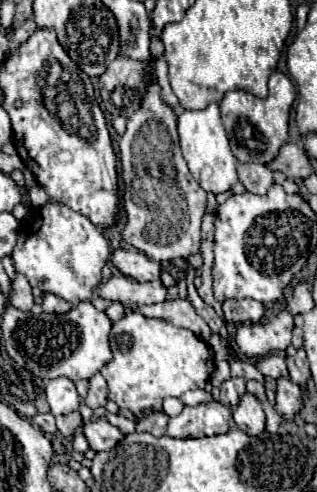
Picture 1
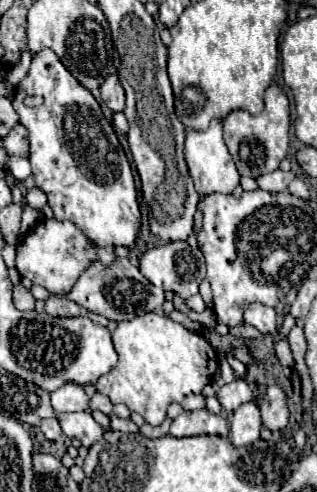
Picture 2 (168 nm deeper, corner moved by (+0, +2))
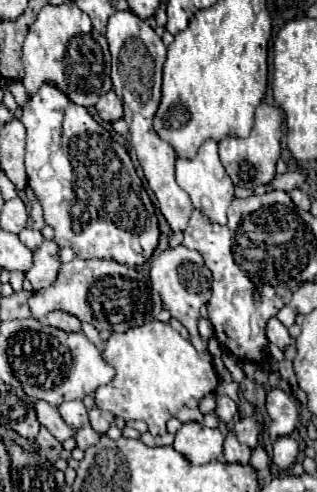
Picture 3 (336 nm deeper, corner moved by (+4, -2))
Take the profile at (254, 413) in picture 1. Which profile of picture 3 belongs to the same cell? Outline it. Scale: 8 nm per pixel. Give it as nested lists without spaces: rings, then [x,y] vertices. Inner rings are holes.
[[[228,432],[224,442],[224,462],[248,462],[250,460],[250,448],[242,442],[238,442],[236,432]]]

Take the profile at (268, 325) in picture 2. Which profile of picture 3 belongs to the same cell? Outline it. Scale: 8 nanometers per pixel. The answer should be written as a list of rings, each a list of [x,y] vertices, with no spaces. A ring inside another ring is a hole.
[[[270,318],[268,320],[268,324],[266,324],[266,336],[278,348],[286,348],[288,344],[292,344],[292,338],[288,334],[288,328],[278,318]]]

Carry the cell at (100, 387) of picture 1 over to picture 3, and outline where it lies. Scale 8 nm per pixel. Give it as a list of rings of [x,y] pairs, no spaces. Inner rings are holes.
[[[92,408],[90,410],[90,424],[92,424],[92,428],[98,432],[98,434],[104,434],[108,428],[110,428],[110,424],[114,424],[114,416],[110,414],[110,412],[106,412],[106,410],[100,410],[100,408]]]

